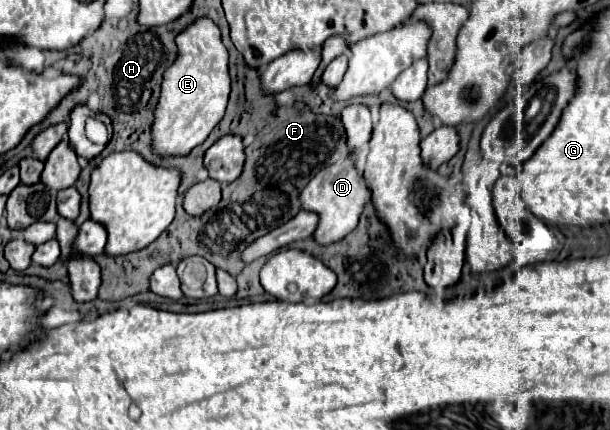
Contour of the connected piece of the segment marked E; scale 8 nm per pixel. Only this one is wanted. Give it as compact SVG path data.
M197 19L177 35L179 59L165 71L161 97L155 109L153 147L159 155L187 155L203 143L221 121L229 99L229 55L221 43L221 33L211 19Z

